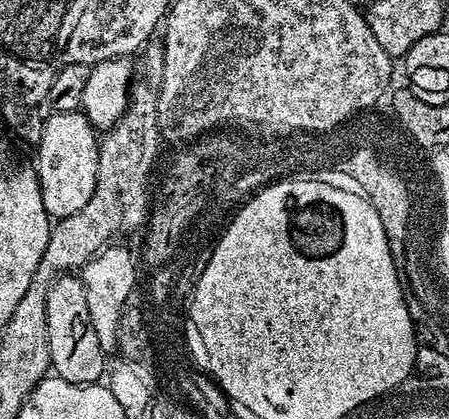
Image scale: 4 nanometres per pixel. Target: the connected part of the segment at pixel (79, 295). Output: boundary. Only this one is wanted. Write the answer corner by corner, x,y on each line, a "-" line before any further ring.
64,275
53,284
48,290
46,315
52,360
51,372
71,385
97,384
105,376
106,352
99,346
98,334
94,331
86,303
86,291
79,276

